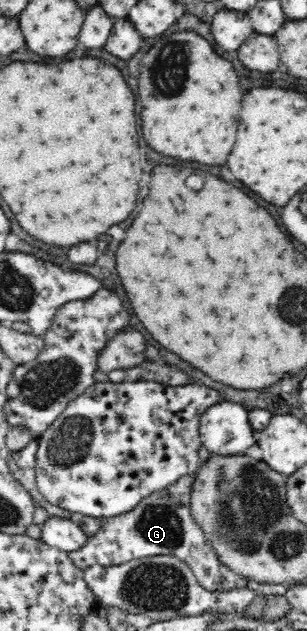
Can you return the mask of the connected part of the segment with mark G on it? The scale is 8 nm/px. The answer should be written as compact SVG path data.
M185 474L177 482L169 484L163 491L151 492L151 495L141 498L135 508L123 512L119 516L103 520L101 532L90 538L82 548L68 552L75 566L86 569L94 564L104 567L120 565L130 560L150 556L171 555L187 563L193 571L197 583L209 592L230 591L239 588L250 588L256 594L285 595L287 586L284 584L263 584L241 576L227 568L219 560L218 552L207 541L202 526L195 522L191 514L191 491L196 475Z

